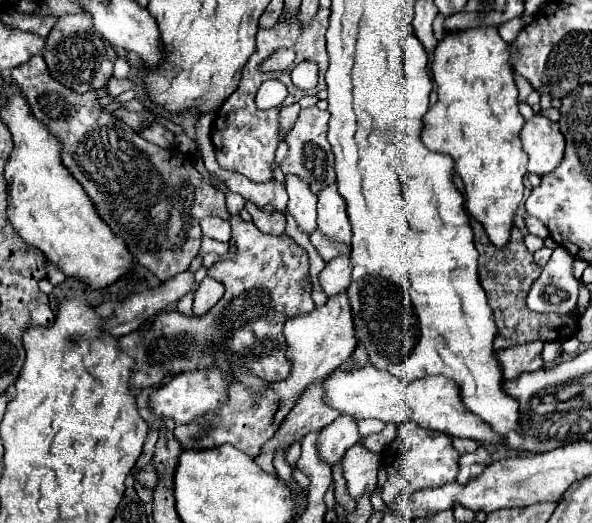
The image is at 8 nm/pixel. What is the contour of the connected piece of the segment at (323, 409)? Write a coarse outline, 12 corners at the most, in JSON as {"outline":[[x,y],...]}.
{"outline":[[322,382],[302,392],[278,432],[254,458],[274,474],[272,456],[340,416],[322,404]]}

